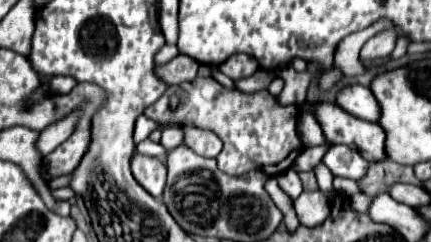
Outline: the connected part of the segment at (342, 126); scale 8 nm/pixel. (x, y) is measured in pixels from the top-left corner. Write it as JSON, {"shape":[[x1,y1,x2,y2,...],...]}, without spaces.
{"shape":[[313,103,313,107,305,105,305,109,317,115,317,121,329,143,349,145,373,163,387,159,385,131,381,129,381,125,359,121,357,117,345,113,341,107,331,103]]}

